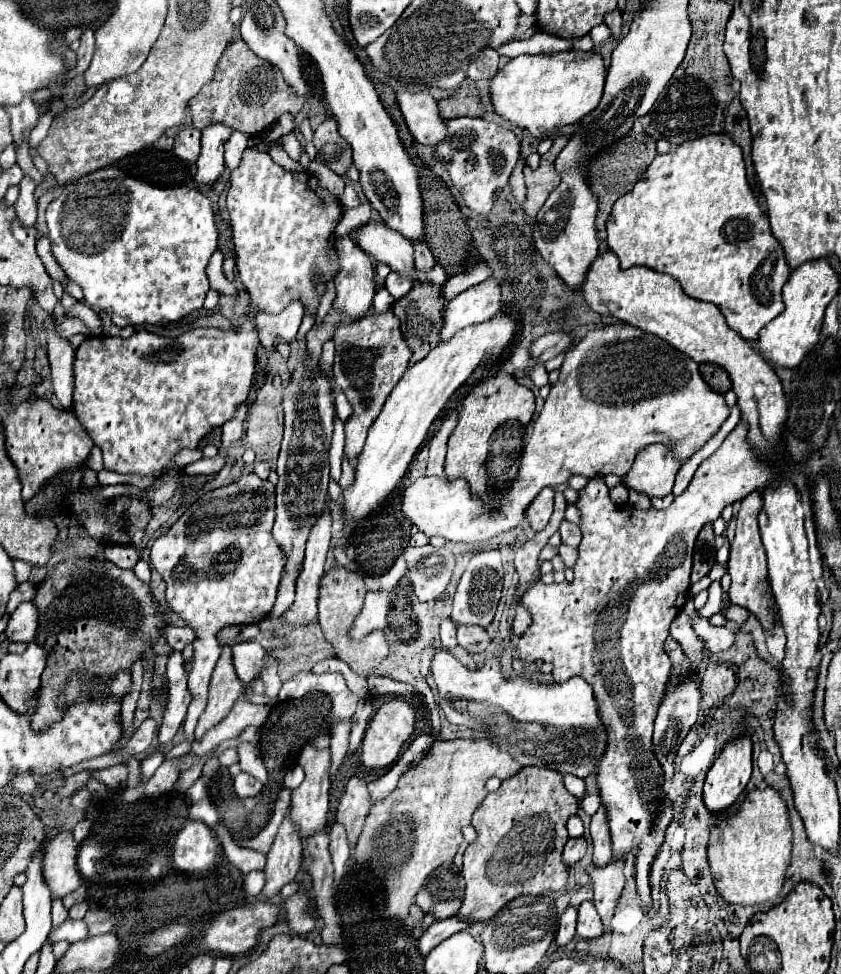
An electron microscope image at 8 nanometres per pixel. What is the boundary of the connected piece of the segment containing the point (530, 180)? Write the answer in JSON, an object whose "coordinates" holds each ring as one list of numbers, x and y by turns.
{"coordinates":[[570,136,554,138,552,148,540,158,540,166,536,170,530,170,528,166,524,168,526,188,528,188,528,198,522,206,524,214,536,216,538,210,542,208,546,196,550,196,550,192,558,186,558,172,554,168,554,160,558,158,560,150,568,144,568,140,570,140]]}

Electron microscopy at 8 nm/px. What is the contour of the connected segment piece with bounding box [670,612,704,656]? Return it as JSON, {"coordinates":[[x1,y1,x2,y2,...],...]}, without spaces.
{"coordinates":[[680,612,678,616,676,616,676,620,672,622,672,626,670,626,670,634,680,642,680,646,688,652,686,656,694,656,694,654,698,654,700,650,704,650,702,648,702,642,698,642,700,638,694,634,694,630,692,630,692,624,690,624,690,618,688,618,688,614,686,612]]}

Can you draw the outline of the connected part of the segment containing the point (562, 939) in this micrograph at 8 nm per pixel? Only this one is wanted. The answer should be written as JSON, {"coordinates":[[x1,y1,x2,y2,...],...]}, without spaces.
{"coordinates":[[568,906,566,912,562,914,558,936,556,936,558,946,568,944,574,938,574,932,576,932,576,916,578,916,578,906]]}

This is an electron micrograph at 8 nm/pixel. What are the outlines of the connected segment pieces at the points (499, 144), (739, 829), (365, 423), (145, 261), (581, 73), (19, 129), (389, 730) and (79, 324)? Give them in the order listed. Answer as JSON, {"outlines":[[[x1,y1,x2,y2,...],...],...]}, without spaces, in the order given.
{"outlines":[[[482,118,446,120,446,130,446,140,442,140,442,144,436,144,432,152,446,164,448,174,454,186,460,190,466,206,478,214,488,214,496,202,498,192,502,192,502,188,508,184,508,178,516,166,520,140,512,130]],[[774,788,748,792,734,816,722,816,710,826,706,854,718,894,726,902,742,906,774,902,784,884,790,850,792,828,780,792]],[[392,310,368,312,366,316,362,316,362,320,336,324,332,340,336,342,332,376,336,380,336,386,346,394,346,398,354,406,354,414,346,422,346,450,344,450,346,456,354,460,358,452,362,452,362,444,366,440,370,424,378,418,382,404,402,378,402,372,406,372,412,352,402,336,398,318,394,316]],[[106,166,106,168,100,168,100,170,92,172,92,174,88,174,88,182,80,180,80,182,64,186,62,194,48,206,48,210,46,210,46,222,48,222,48,232,50,232,48,238,52,242,52,254,54,254,54,258,64,268,64,272,68,274,68,278,72,282,76,282,84,290,84,300,92,308,96,308,100,312,108,312,112,318,124,318,132,326,138,326,138,324,164,326,164,324,170,324,170,322,178,322,186,314,202,308,206,292,210,290,208,276,206,276,206,266,208,266,210,256,218,248,219,229,216,228,216,216,212,212,210,200,198,188,190,188,190,186,156,188,156,186,152,186,148,182,142,182,138,178,132,178,132,176,126,176,118,166]],[[566,50,554,54,522,54,510,60,490,82,494,110,514,126,526,128,536,138,548,138,560,128,590,114,602,96,606,68,600,52]],[[26,96,26,100,22,100,22,104,16,104,14,108,6,108,6,110,12,116,14,142,20,142,24,130,30,130,30,128,36,126,36,122,38,122,38,108,34,106,32,96]],[[402,698,382,704,364,732,360,762,366,768,384,768,392,764,402,744,414,732,414,722,414,708]],[[58,318,58,324,56,324,56,330,62,338,70,338,74,334,84,334,84,336,90,336,90,328,80,320,80,318]]]}

